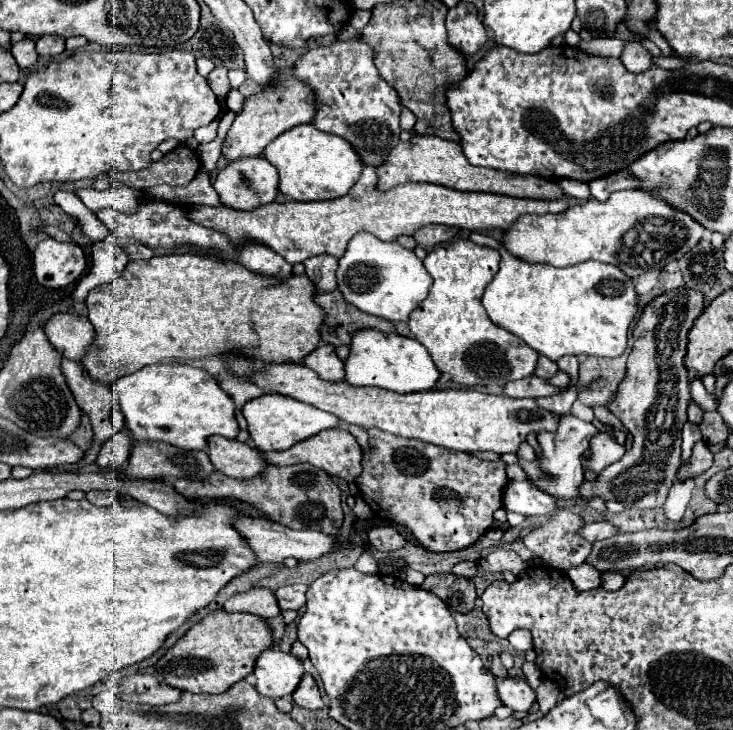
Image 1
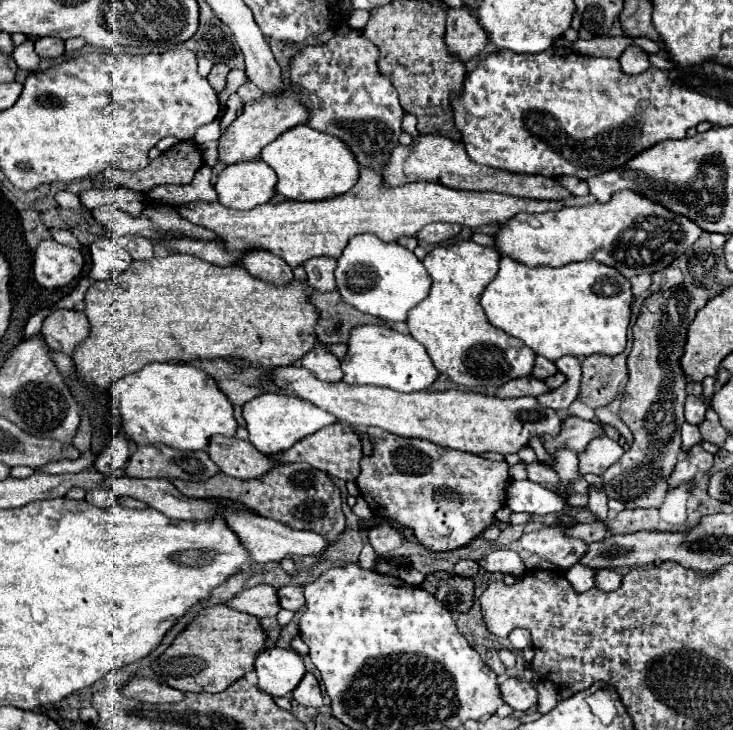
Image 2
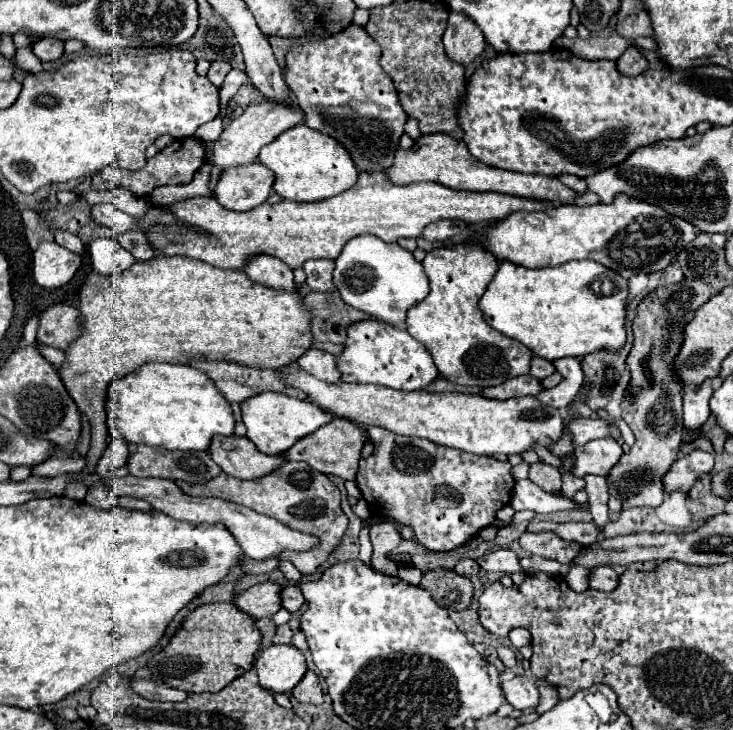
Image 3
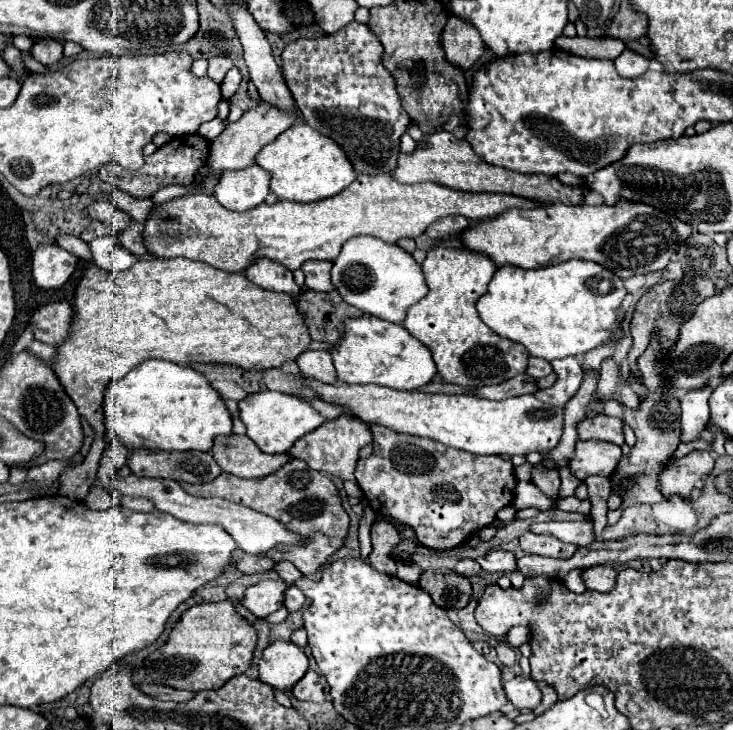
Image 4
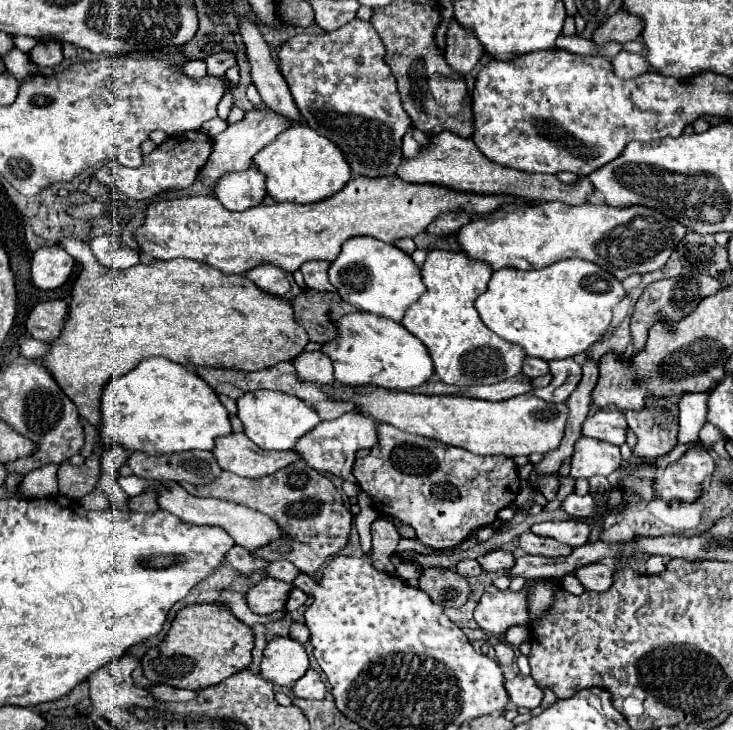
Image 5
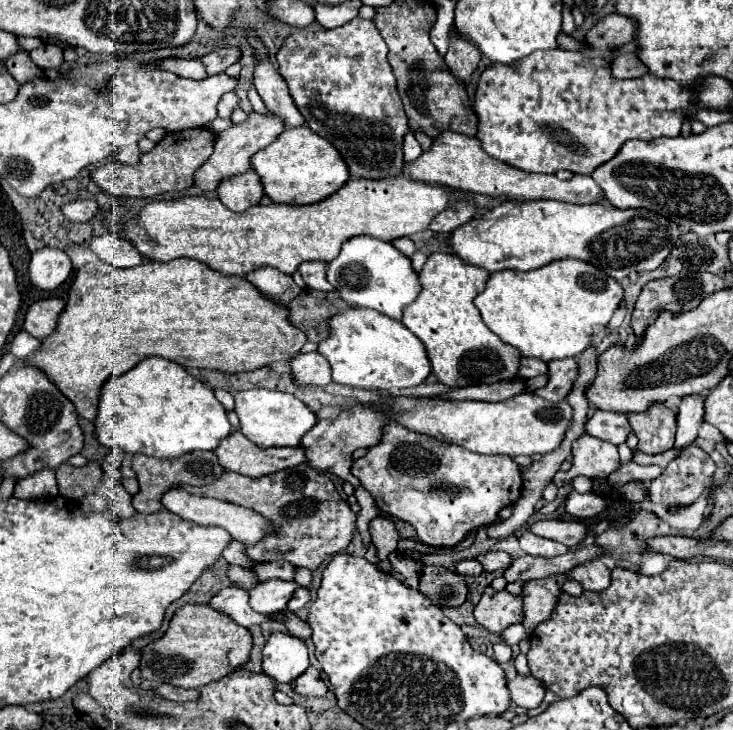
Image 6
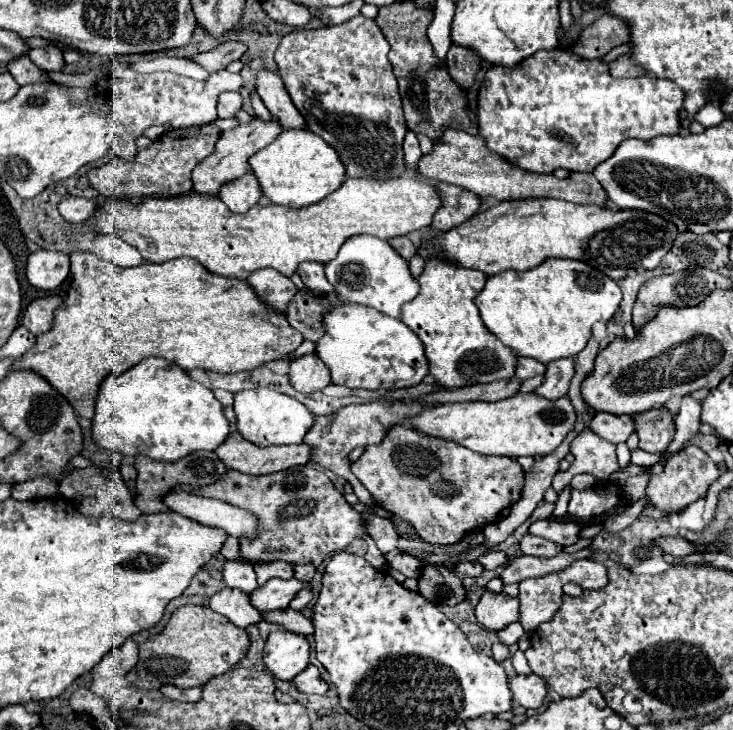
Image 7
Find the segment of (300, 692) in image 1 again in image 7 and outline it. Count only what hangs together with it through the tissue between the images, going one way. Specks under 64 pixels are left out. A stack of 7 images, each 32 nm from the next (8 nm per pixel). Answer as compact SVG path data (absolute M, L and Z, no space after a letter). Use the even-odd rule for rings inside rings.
M308 664L308 668L302 670L294 678L294 684L298 686L300 692L306 692L306 694L326 694L328 692L328 684L324 682L324 678L320 676L320 670L314 664Z

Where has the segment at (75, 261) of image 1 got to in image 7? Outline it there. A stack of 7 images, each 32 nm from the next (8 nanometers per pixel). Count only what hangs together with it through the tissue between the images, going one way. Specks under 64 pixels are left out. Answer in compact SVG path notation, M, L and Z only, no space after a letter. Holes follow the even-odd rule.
M36 250L26 264L26 278L38 290L58 288L70 274L70 258L54 250Z

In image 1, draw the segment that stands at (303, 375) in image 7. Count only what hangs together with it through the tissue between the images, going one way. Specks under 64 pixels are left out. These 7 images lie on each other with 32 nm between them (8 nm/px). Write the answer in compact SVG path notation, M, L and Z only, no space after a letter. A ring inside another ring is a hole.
M320 344L316 350L312 350L310 356L304 358L304 366L312 368L322 380L330 382L344 380L344 364L328 344Z

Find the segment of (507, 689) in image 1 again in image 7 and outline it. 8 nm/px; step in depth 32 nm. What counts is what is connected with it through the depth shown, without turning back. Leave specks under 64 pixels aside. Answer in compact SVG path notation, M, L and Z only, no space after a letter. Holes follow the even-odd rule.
M536 674L512 678L510 680L510 690L514 694L514 700L524 708L540 708L546 694L548 694L546 680L542 680Z

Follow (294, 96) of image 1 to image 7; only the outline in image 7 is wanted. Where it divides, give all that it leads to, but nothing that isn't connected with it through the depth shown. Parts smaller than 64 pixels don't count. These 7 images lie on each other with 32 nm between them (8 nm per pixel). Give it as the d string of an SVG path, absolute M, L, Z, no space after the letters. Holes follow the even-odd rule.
M256 116L248 124L240 124L234 130L222 132L220 140L216 142L216 150L210 156L206 156L202 162L198 162L196 168L192 170L192 184L194 184L192 190L198 192L200 196L218 196L220 188L224 184L244 176L248 172L248 158L252 154L256 154L258 150L262 150L264 146L268 146L280 132L282 132L282 128L280 128L280 124L276 124L276 120L262 122Z

